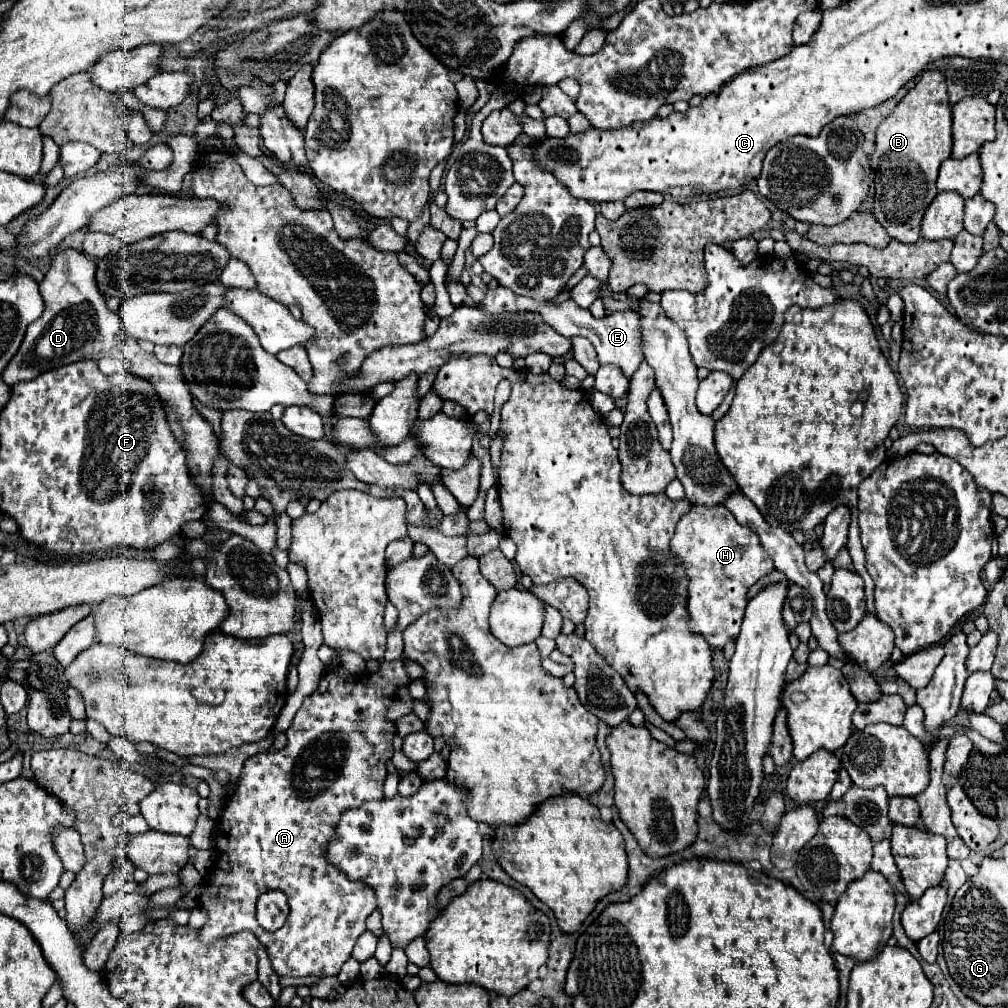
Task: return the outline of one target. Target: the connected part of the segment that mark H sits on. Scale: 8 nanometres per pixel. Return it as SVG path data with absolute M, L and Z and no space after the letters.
M692 505L676 525L670 551L688 575L688 617L690 631L702 635L712 649L724 649L728 641L740 635L744 609L748 605L750 587L764 575L774 571L772 557L760 545L758 535L736 523L734 515L724 507Z

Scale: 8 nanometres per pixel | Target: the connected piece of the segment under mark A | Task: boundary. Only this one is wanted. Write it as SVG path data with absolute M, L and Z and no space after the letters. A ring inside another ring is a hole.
M396 659L396 661L384 661L380 673L376 675L368 675L368 673L350 673L346 669L338 669L338 671L326 671L320 679L320 685L316 687L316 691L306 697L302 701L302 707L298 709L296 717L294 717L294 725L286 731L288 735L288 745L282 751L276 753L258 753L254 757L250 757L244 763L244 769L240 773L240 785L238 789L226 799L226 807L224 807L224 819L216 825L218 833L216 833L216 851L218 851L218 859L222 859L222 863L216 865L216 869L210 873L210 877L206 879L206 893L200 901L200 905L208 911L208 923L202 927L200 933L200 941L202 943L212 943L224 935L232 935L236 931L244 931L250 929L260 943L266 945L272 967L278 975L288 975L288 977L328 977L328 975L338 975L342 963L350 957L352 947L356 943L356 939L366 931L366 919L368 915L376 909L376 897L372 895L372 891L368 891L368 887L364 887L364 883L352 883L348 879L344 879L344 875L340 875L340 871L336 871L334 867L328 867L328 861L324 859L324 855L320 855L320 851L324 851L324 839L328 839L328 835L332 835L332 823L336 823L336 819L340 819L340 811L344 811L344 807L352 807L352 803L364 803L366 799L380 799L380 795L384 795L384 777L386 777L386 761L392 757L394 747L392 747L392 739L396 735L396 725L394 721L388 719L386 711L392 705L392 701L396 699L396 691L400 687L406 687L412 679L406 673L404 661ZM266 891L282 891L288 897L288 919L284 923L284 927L280 927L278 931L270 933L264 931L254 915L256 909L256 899L266 893Z

